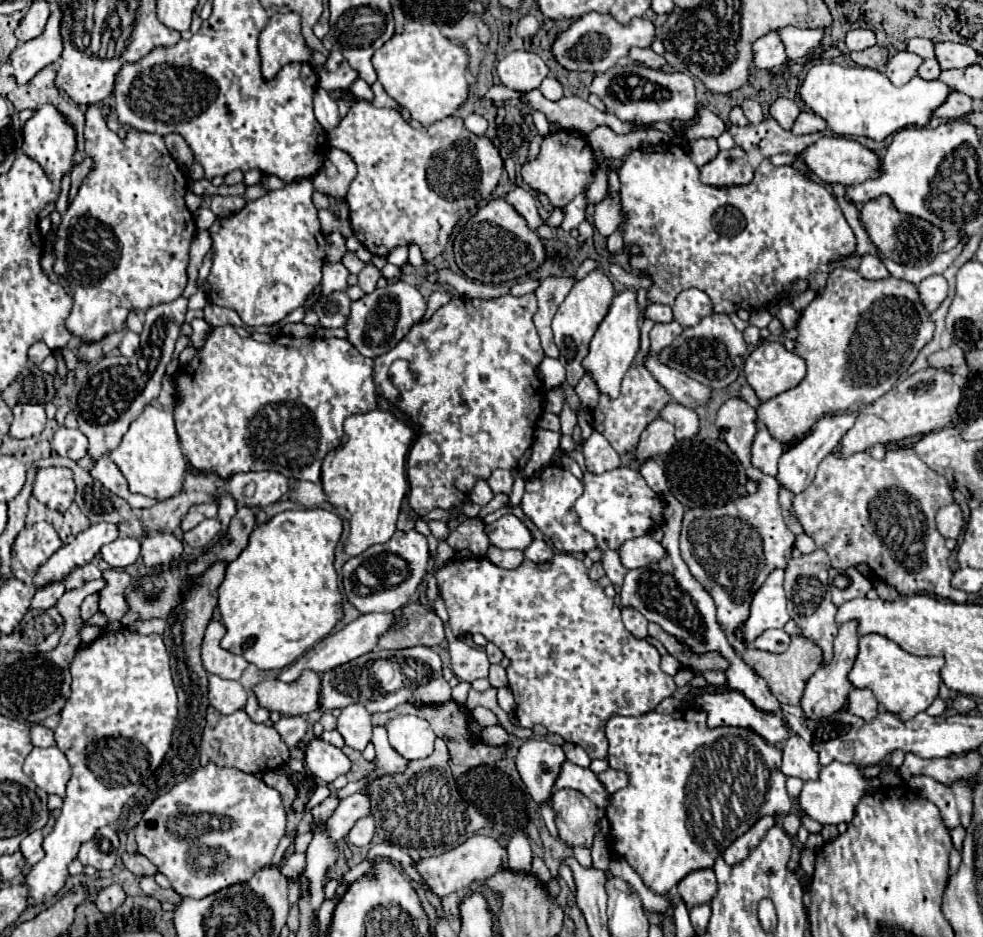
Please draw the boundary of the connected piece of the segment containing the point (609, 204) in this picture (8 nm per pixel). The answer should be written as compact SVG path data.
M615 170L609 172L609 196L595 206L594 225L603 236L611 236L621 222L621 198L619 198L619 176Z

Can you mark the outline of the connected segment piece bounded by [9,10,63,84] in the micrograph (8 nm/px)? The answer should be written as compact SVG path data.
M61 10L51 12L45 32L31 42L19 42L17 48L9 54L9 64L13 66L13 78L17 84L27 84L41 68L61 63Z

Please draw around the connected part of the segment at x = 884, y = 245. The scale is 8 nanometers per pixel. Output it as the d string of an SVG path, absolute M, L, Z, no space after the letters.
M887 194L867 202L861 210L861 222L865 226L865 230L869 232L871 240L875 242L875 246L893 262L903 264L903 266L927 266L935 260L939 246L945 240L945 232L939 230L937 226L931 226L931 222L911 216L911 214L903 214L895 208L895 204L891 202L891 198L887 198Z

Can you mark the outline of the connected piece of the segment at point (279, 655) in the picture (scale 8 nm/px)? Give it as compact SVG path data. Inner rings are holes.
M313 508L313 510L287 510L287 512L279 512L277 516L273 516L271 520L267 520L265 524L259 524L253 532L251 532L251 538L249 538L249 544L247 548L239 554L239 558L235 558L235 562L229 562L227 570L225 570L225 578L219 586L219 612L221 612L221 622L225 624L227 628L227 634L223 636L221 640L221 646L233 654L239 654L243 656L249 664L255 664L259 670L267 670L267 672L277 672L277 670L283 670L287 666L291 666L297 658L301 658L311 646L315 646L319 640L323 640L331 630L333 626L341 620L343 616L343 608L341 608L341 602L343 602L343 596L339 592L339 576L333 568L333 550L337 546L341 538L341 520L339 516L335 516L333 512L327 512L327 510L321 510L321 508Z

